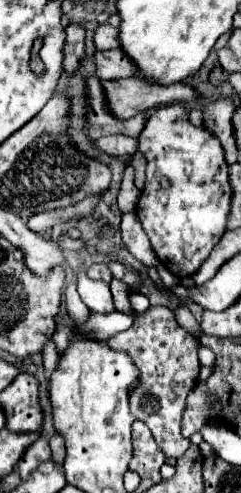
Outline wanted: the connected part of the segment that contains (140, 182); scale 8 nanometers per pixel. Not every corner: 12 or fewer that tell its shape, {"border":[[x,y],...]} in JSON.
{"border":[[140,151],[132,155],[130,165],[136,171],[136,187],[144,187],[146,159]]}

